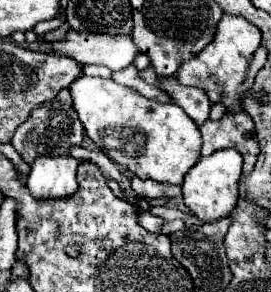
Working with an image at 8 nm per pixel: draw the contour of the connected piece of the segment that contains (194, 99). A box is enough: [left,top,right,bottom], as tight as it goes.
[158,77,210,125]

